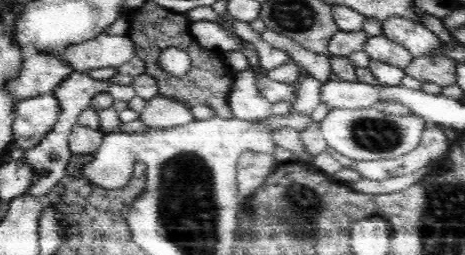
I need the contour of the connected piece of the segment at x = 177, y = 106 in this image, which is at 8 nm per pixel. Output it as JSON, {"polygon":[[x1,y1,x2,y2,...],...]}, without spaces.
{"polygon":[[157,94,147,100,143,111,139,113,139,121,153,129,169,129,178,125,187,125,195,121,192,109,175,98]]}

